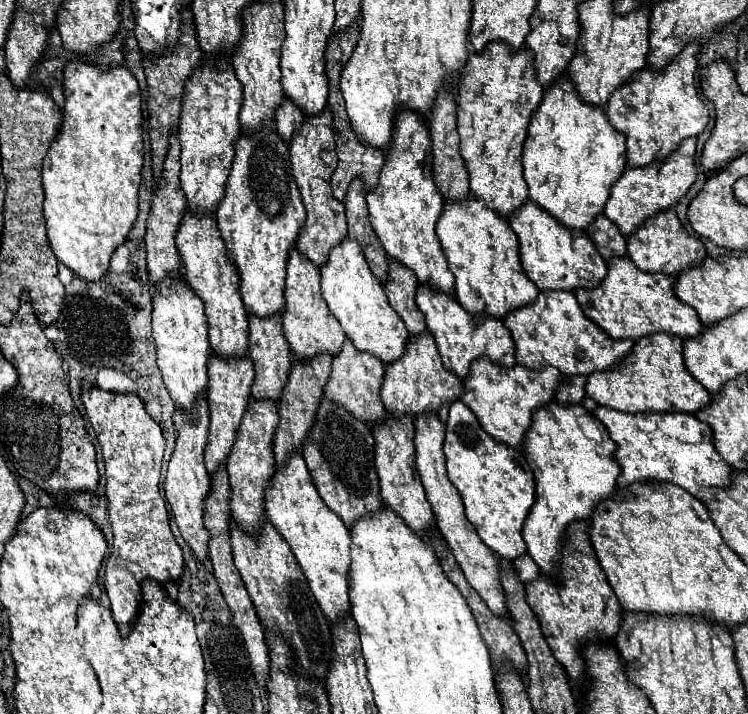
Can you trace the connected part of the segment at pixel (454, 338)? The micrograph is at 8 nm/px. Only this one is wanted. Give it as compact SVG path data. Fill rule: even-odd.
M418 286L416 290L416 304L426 316L426 326L434 334L438 352L442 362L448 370L464 378L468 374L470 362L482 354L488 354L492 362L500 366L514 366L514 342L510 338L510 330L506 330L504 322L498 318L490 318L488 314L470 314L466 312L454 296L438 294L430 290L430 286Z

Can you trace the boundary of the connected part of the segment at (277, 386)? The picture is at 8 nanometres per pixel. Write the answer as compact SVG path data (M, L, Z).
M274 314L274 316L248 316L250 322L250 330L248 330L248 356L254 362L254 382L252 382L252 396L254 398L272 398L274 402L278 402L278 398L282 396L284 384L288 380L288 372L290 372L290 346L284 338L282 332L282 314Z

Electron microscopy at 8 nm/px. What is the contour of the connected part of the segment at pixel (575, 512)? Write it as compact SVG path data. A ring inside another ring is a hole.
M548 402L534 410L532 424L522 440L522 450L526 456L526 462L532 468L534 482L536 482L536 502L524 522L524 542L528 546L528 554L534 558L534 562L540 566L542 572L554 574L558 568L558 556L562 550L562 534L566 532L566 526L574 520L588 520L594 512L594 508L614 494L616 478L620 474L620 466L614 460L616 444L610 440L606 426L598 418L590 418L590 414L582 404L580 406L562 406L558 402Z

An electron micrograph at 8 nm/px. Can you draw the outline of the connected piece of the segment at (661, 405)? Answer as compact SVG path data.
M654 332L634 342L634 348L622 358L622 362L604 372L588 376L586 394L600 406L608 406L622 412L688 412L710 404L710 394L692 378L684 366L682 338L666 332Z

